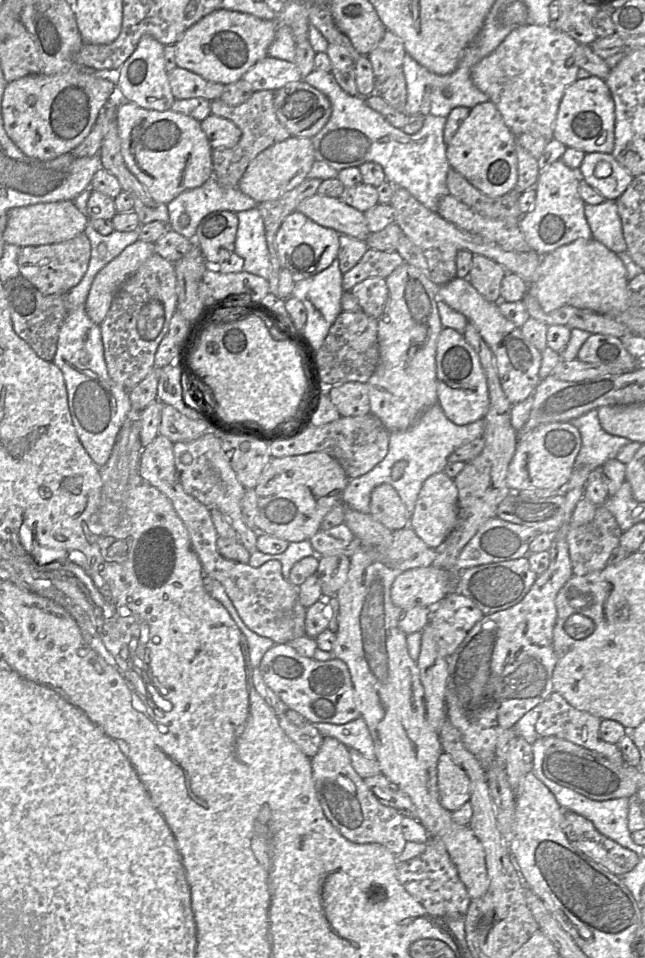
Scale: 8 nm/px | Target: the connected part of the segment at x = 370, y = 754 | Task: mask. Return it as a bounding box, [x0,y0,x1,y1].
[311,718,376,760]

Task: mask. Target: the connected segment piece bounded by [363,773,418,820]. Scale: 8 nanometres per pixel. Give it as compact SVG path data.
M382 773L365 778L363 781L381 804L396 809L404 817L418 820L415 806L408 795Z

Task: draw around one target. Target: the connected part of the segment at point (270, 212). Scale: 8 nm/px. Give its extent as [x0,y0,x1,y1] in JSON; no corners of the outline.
[257,178,323,296]

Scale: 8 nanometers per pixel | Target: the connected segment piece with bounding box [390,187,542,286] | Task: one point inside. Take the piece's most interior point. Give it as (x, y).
(439, 241)

